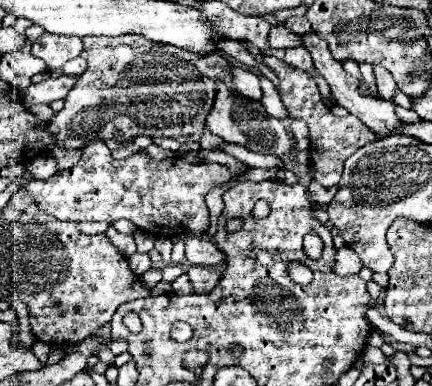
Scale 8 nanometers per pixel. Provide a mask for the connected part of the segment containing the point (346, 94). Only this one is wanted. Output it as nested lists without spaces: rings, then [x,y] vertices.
[[[307,33],[307,35],[303,35],[301,39],[303,39],[303,47],[311,53],[317,71],[327,79],[327,83],[329,83],[329,87],[331,87],[331,93],[333,93],[333,97],[337,99],[337,103],[339,103],[341,107],[345,107],[351,115],[359,117],[367,127],[371,127],[371,131],[381,133],[381,135],[391,133],[391,129],[395,129],[395,127],[399,125],[399,119],[397,119],[397,115],[395,115],[395,105],[393,105],[391,101],[383,101],[383,99],[373,99],[373,97],[361,95],[361,93],[359,93],[359,81],[357,81],[353,75],[345,73],[345,69],[341,67],[341,63],[333,59],[327,41],[319,39],[319,37],[313,35],[313,33]]]

